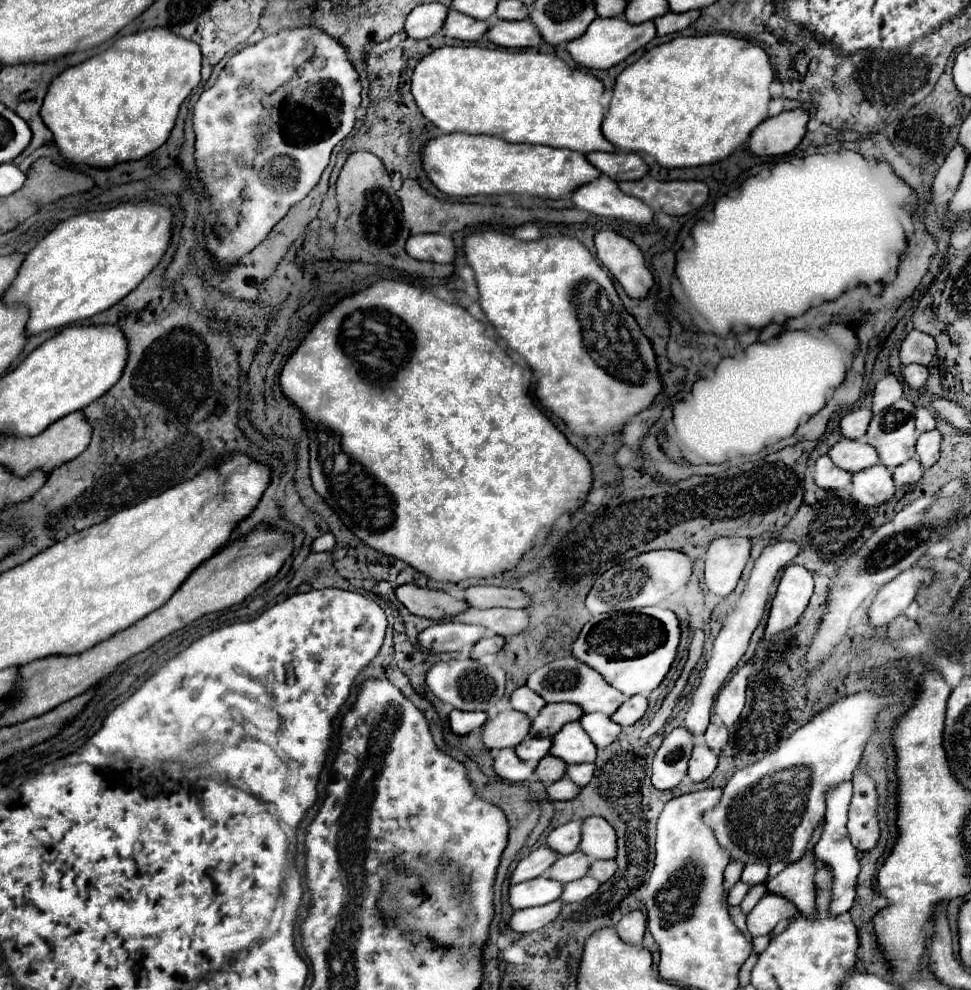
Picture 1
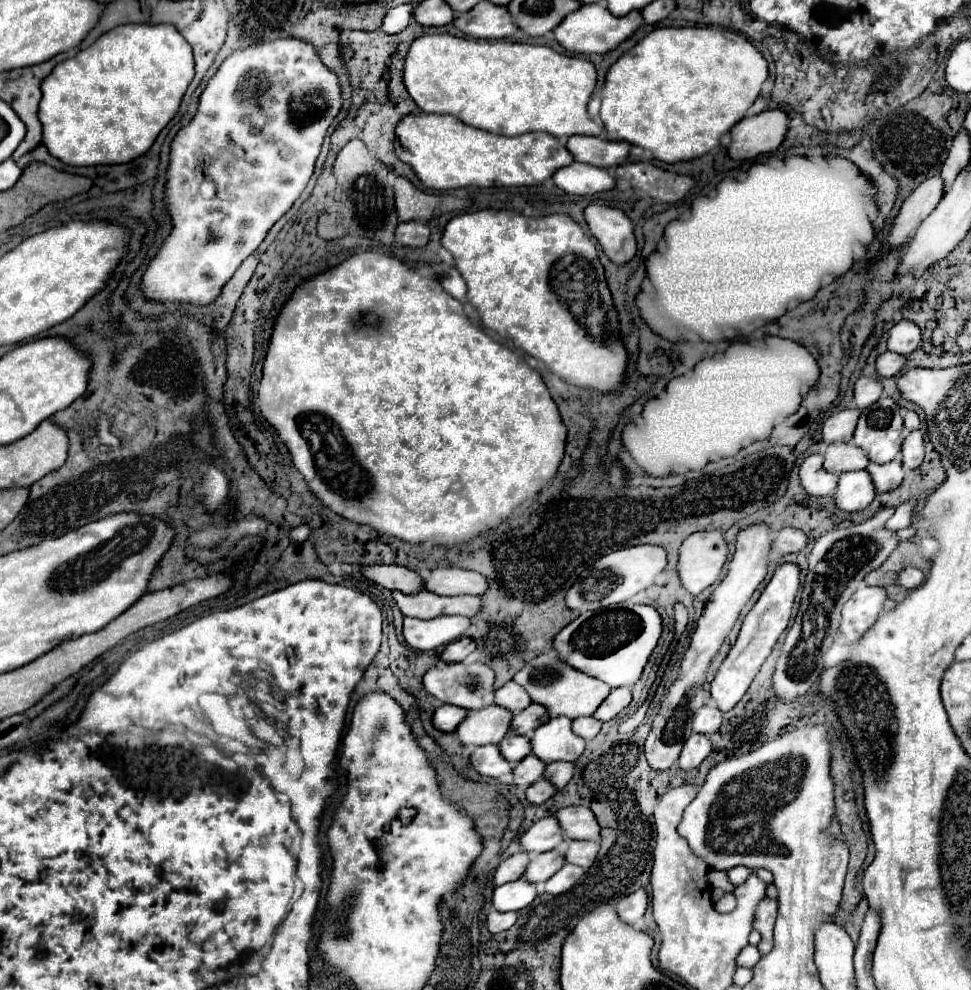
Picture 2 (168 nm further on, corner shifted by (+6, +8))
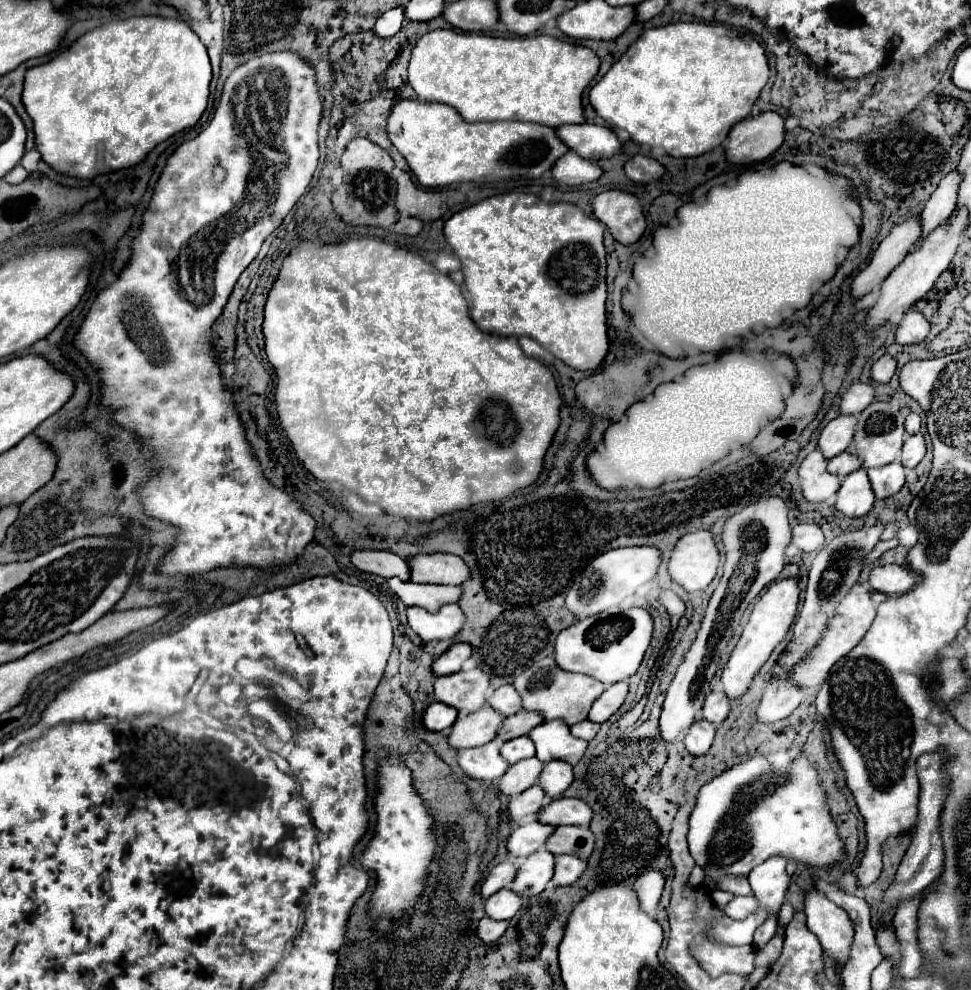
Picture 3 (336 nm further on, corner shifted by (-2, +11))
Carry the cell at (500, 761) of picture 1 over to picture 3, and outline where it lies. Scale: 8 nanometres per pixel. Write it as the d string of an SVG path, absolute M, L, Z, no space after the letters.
M492 740L490 744L460 750L458 764L466 774L478 780L498 780L508 770L508 762L500 754L500 742Z

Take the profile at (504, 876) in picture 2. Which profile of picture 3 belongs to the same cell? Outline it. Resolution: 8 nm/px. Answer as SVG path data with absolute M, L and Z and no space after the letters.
M502 862L496 868L492 868L488 878L482 884L482 896L488 898L494 892L498 892L500 888L510 888L516 872L518 872L518 868L514 864L510 864L510 862Z

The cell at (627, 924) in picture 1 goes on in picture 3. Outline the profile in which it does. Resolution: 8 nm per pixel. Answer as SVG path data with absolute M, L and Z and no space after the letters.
M650 870L642 876L638 876L638 880L634 882L632 890L636 892L638 900L640 900L640 908L646 914L652 914L658 906L658 900L662 896L664 890L664 876L656 870Z

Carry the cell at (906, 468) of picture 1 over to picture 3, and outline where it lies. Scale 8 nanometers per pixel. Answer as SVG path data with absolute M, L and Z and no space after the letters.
M892 462L882 468L870 468L868 478L872 482L872 490L874 490L876 498L888 498L904 486L906 470L902 468L900 462Z

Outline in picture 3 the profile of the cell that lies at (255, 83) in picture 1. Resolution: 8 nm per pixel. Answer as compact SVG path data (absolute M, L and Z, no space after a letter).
M290 50L262 52L254 58L250 58L246 64L240 64L238 68L234 68L234 72L224 82L222 98L220 98L220 104L218 104L210 124L196 138L180 144L176 148L176 152L168 158L168 164L166 164L162 176L156 184L148 214L144 212L142 232L134 240L134 256L132 256L130 264L124 268L124 272L120 274L120 278L112 286L104 288L96 296L80 332L76 334L76 346L102 372L100 374L102 386L104 386L102 388L104 390L102 402L106 406L116 406L118 408L118 414L114 416L116 422L120 422L124 428L134 430L140 438L148 438L148 446L152 446L156 450L156 458L164 464L164 468L156 476L156 480L144 484L140 490L146 514L154 512L160 518L166 518L164 522L170 522L170 524L180 528L180 534L176 536L174 548L166 554L166 558L158 566L158 570L162 574L206 574L212 568L222 568L222 566L260 566L260 568L264 568L270 564L288 564L296 556L300 556L302 550L306 548L306 544L314 538L314 528L316 528L314 518L308 516L300 508L300 504L294 502L286 492L274 488L264 478L260 462L256 460L250 444L244 438L242 422L232 412L230 392L224 392L220 368L214 360L214 354L210 350L206 334L210 332L210 326L216 320L216 316L226 306L226 300L230 298L230 292L232 292L238 276L256 258L264 240L284 222L286 214L294 208L294 204L300 200L300 196L306 192L308 184L312 182L312 176L314 176L314 170L316 170L318 158L320 158L318 130L320 130L322 110L324 110L324 96L320 94L320 88L318 88L316 76L314 76L314 68L308 60L302 60L302 56L298 56L296 52L290 52Z

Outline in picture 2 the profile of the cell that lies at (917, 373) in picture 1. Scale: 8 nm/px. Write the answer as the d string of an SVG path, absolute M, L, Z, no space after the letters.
M890 351L878 355L878 359L876 359L876 371L882 377L896 377L904 365L906 365L906 357L902 357L898 353L890 353Z

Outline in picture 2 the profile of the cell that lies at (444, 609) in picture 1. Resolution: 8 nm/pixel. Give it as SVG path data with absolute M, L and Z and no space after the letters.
M366 565L360 567L362 575L386 589L398 589L402 593L422 591L422 577L402 565Z

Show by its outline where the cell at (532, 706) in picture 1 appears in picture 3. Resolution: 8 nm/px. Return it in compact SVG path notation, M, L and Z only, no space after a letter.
M512 684L500 686L492 694L492 698L488 700L488 704L492 708L496 708L498 712L502 712L504 716L512 716L512 714L516 714L516 712L522 710L522 698L518 696L518 692L516 692L516 688Z

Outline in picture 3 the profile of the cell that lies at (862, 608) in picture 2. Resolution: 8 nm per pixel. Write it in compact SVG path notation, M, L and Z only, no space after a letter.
M854 590L854 592L850 592L850 594L840 602L840 606L838 606L838 610L836 610L836 616L828 622L828 626L826 626L826 630L824 630L824 634L822 634L818 646L812 648L812 650L800 660L800 664L794 666L794 670L792 670L794 682L796 682L798 686L806 688L806 690L816 690L816 686L826 678L828 670L830 670L842 656L846 656L846 654L862 640L862 636L868 632L870 624L874 622L874 616L876 616L876 604L874 604L874 600L872 600L872 594L866 592L866 590Z

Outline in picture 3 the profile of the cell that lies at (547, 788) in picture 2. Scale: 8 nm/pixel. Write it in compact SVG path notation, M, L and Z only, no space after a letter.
M538 786L528 788L526 792L522 792L520 796L516 796L516 798L510 800L510 804L508 804L510 818L512 818L514 822L520 822L520 820L524 820L528 814L536 814L536 812L542 808L544 798L546 798L546 794L542 792L542 788L538 788Z

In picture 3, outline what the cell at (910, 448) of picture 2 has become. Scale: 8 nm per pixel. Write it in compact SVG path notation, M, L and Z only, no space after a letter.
M920 432L914 436L906 436L902 454L900 454L900 462L904 464L904 468L916 468L920 464L920 460L924 458L924 454L926 454L924 436Z

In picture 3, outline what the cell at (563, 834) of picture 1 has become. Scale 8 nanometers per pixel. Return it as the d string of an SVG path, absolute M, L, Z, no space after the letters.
M532 820L520 828L516 828L510 838L508 838L508 852L512 856L530 856L534 854L536 850L540 850L546 840L550 838L550 832L554 832L556 826L546 826L538 820Z

